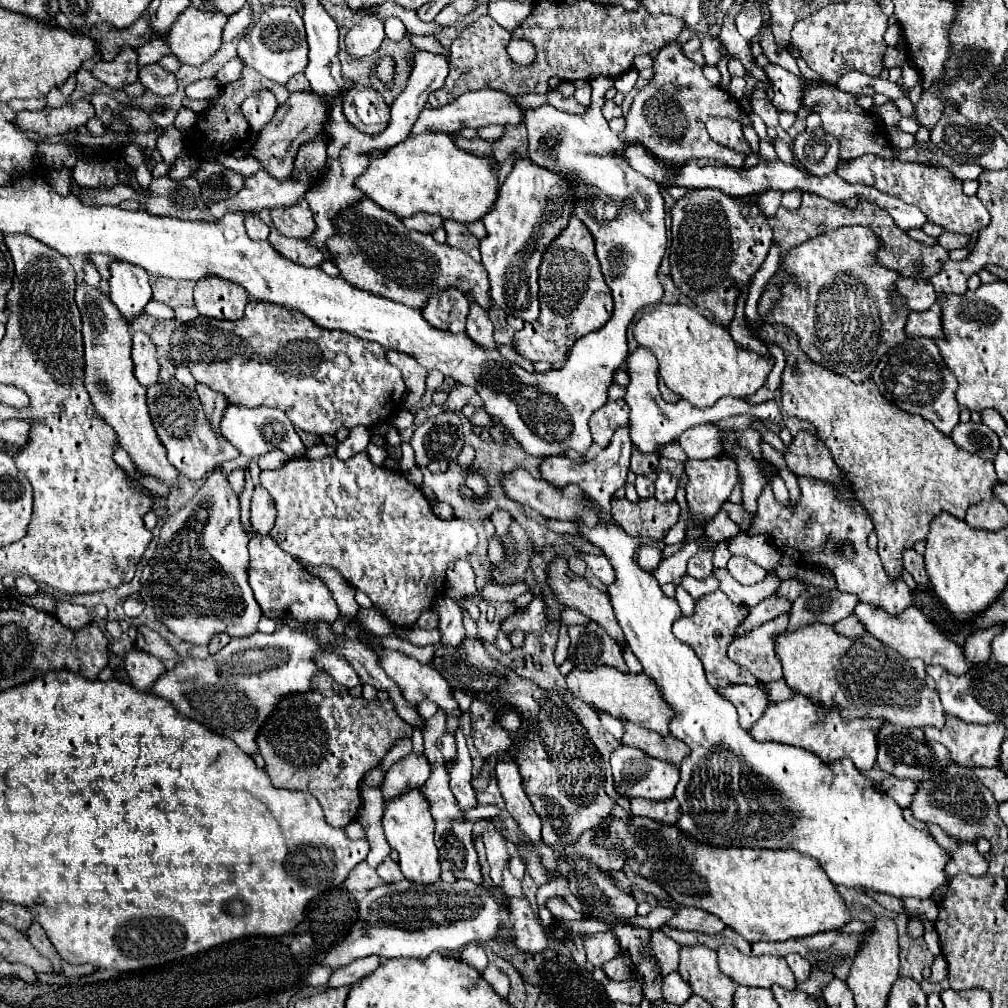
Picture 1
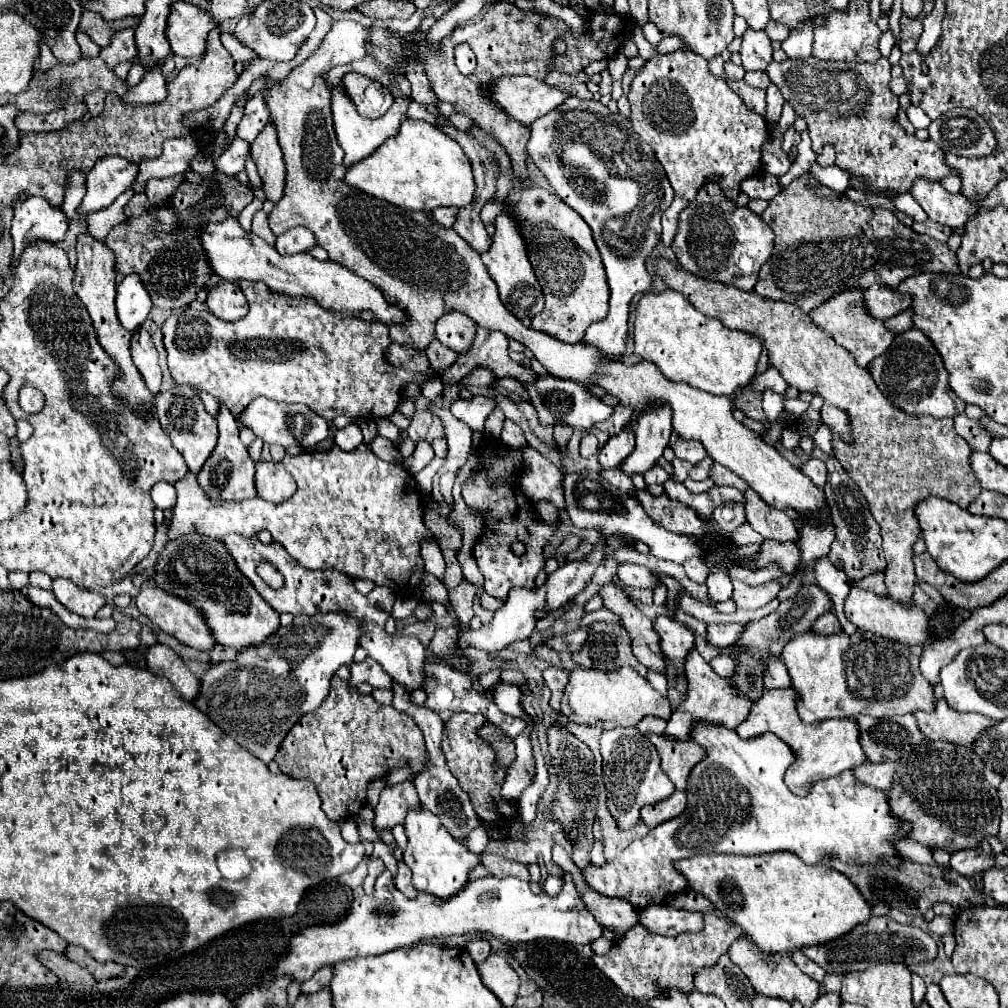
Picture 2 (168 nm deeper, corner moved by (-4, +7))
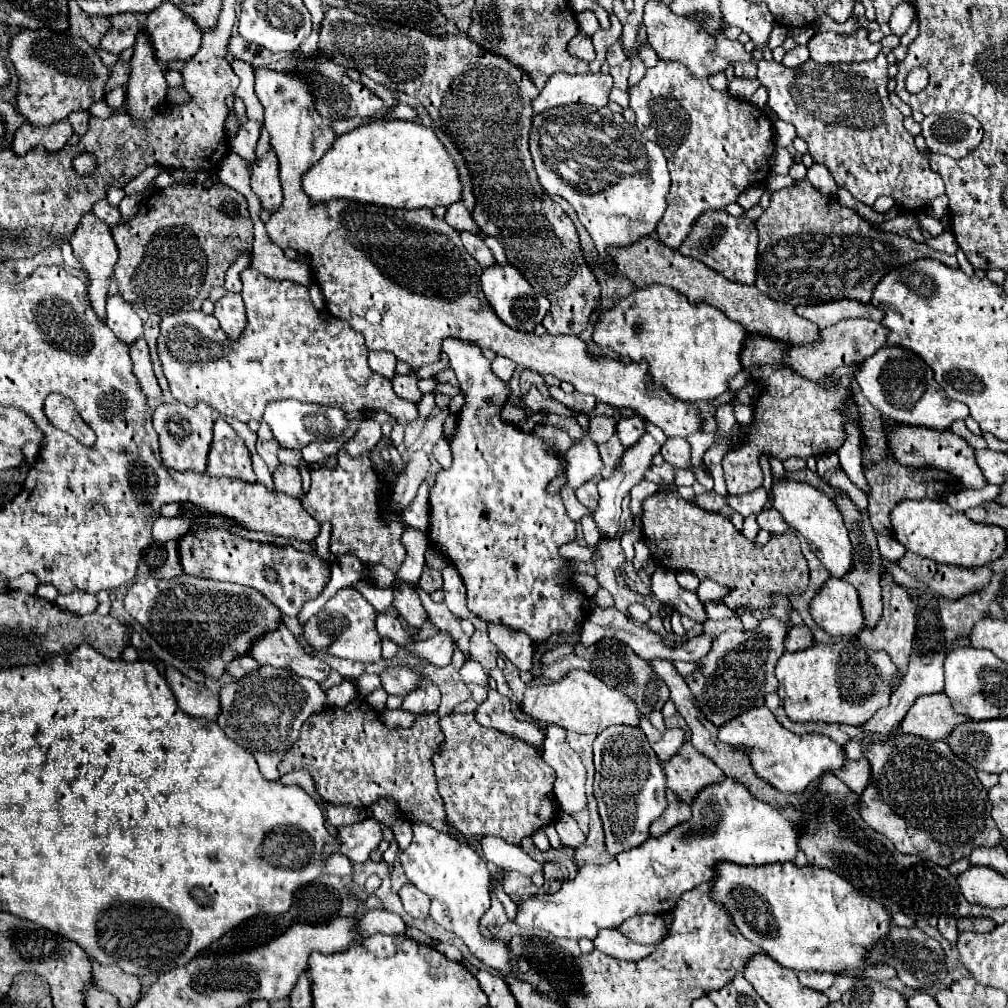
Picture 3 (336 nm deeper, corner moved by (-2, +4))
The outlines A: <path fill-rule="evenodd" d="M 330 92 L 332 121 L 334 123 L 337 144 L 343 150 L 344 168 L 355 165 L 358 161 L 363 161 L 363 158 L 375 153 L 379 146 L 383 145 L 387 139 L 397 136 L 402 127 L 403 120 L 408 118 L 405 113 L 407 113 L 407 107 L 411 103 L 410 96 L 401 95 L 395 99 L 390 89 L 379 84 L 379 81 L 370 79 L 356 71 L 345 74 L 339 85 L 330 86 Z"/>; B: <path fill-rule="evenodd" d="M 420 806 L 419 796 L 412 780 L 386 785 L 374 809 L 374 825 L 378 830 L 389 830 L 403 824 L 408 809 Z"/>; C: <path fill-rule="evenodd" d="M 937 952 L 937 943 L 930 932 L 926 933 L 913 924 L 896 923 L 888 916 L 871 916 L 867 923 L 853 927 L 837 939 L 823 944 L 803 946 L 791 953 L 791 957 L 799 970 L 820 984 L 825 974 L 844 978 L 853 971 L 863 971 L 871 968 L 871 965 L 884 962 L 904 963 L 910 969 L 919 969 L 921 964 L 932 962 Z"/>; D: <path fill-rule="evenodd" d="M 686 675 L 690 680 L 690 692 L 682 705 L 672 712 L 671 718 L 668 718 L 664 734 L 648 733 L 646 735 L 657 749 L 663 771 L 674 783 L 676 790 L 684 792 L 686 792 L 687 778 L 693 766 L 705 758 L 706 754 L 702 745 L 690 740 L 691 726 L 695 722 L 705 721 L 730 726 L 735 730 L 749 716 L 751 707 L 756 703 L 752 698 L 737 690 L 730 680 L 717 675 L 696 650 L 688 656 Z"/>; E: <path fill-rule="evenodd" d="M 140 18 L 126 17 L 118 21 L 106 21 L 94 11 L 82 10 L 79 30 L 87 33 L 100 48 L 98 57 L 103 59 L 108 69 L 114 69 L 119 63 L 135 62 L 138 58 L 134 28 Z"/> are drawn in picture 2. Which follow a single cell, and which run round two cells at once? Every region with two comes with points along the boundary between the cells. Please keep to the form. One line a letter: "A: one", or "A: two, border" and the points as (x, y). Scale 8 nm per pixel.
A: two, border (342, 82), (341, 84), (356, 110), (366, 118), (379, 118), (388, 110), (395, 99)
B: one
C: two, border (797, 950), (800, 950), (814, 961), (826, 973)
D: two, border (664, 734), (674, 738), (689, 740)
E: two, border (133, 28), (127, 27), (117, 30), (112, 35), (108, 45), (100, 48)

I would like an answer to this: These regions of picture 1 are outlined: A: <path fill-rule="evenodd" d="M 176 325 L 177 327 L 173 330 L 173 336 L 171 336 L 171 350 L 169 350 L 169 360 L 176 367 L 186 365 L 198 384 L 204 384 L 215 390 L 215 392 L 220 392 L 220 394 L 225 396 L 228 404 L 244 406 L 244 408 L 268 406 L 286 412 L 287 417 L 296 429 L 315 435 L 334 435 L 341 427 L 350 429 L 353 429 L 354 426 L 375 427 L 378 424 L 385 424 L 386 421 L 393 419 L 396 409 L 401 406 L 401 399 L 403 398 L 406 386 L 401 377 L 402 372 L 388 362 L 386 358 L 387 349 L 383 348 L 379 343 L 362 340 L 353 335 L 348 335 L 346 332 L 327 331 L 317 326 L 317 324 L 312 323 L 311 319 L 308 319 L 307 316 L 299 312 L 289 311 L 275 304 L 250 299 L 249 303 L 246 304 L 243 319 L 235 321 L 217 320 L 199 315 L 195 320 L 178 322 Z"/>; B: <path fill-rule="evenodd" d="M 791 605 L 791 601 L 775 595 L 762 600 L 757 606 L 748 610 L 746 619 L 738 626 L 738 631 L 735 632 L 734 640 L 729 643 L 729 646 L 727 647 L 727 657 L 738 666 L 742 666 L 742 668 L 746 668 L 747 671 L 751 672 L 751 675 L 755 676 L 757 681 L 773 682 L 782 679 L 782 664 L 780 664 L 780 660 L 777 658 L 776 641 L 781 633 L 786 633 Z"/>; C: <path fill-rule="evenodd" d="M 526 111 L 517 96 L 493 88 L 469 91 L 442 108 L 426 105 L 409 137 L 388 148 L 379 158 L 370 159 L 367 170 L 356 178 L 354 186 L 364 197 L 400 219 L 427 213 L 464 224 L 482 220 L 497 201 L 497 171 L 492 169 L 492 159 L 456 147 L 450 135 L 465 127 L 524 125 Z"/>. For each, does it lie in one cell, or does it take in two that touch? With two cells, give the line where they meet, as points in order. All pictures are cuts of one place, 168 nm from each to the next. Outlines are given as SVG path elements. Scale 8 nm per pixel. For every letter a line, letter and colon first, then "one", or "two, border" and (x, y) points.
A: one
B: two, border (788, 615), (779, 614), (769, 621), (753, 627), (744, 635), (734, 638)
C: two, border (410, 135), (422, 134), (426, 131), (435, 131), (449, 135)

